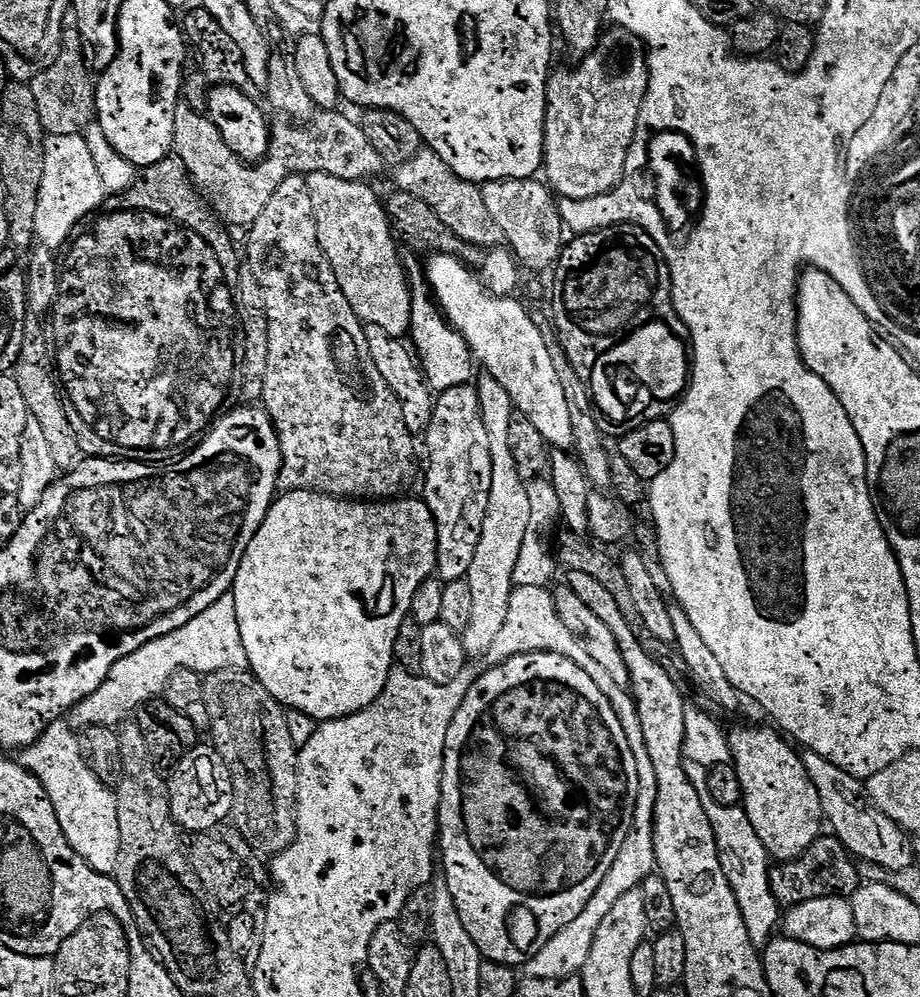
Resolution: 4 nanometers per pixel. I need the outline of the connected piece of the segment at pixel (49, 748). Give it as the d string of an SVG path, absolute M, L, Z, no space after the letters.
M57 722L51 724L29 748L23 749L22 756L24 756L22 757L24 767L38 778L38 782L46 790L46 794L54 806L54 814L58 814L62 834L66 834L66 842L70 842L73 850L91 868L98 870L104 876L112 876L116 871L119 850L116 793L109 785L98 779L94 770L90 770L90 766L86 766L86 762L80 753L80 741L71 723Z

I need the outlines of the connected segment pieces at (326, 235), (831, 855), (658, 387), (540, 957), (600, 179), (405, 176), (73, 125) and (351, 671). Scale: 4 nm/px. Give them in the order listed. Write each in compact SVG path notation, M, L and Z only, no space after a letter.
M309 172L306 179L310 186L310 202L314 202L314 222L318 226L318 242L346 294L346 302L365 325L378 326L395 338L409 335L412 327L412 292L408 288L408 275L404 272L402 252L396 249L397 237L388 221L388 210L383 199L376 197L371 183L363 180L334 178L330 174Z
M834 834L821 835L820 839L811 844L801 856L793 860L777 863L771 869L773 896L777 899L778 904L785 909L798 906L802 902L810 902L814 898L826 898L827 896L851 897L853 892L859 890L861 883L862 879L857 861L854 859L852 853L846 850L844 843Z
M648 328L644 332L640 332L638 336L634 336L626 346L622 346L620 350L616 350L614 354L610 354L608 358L604 358L596 370L596 392L592 396L592 405L596 411L596 416L614 416L620 418L622 416L622 406L616 400L616 396L612 394L610 388L610 374L612 366L632 366L636 370L636 374L658 394L658 396L672 396L679 394L683 397L687 392L690 383L690 344L686 338L678 338L683 342L676 342L674 336L683 336L683 334L668 334L666 328Z
M522 586L513 588L510 594L510 610L506 610L506 623L502 626L498 638L494 638L494 646L482 660L485 665L491 666L501 664L515 656L530 654L531 652L553 652L562 654L570 658L590 678L594 678L594 686L606 694L614 714L618 714L618 722L622 722L622 730L626 730L626 742L630 742L630 751L634 753L634 766L638 769L638 798L634 802L634 818L630 826L630 834L626 834L626 839L618 849L618 858L614 858L614 863L610 865L610 870L606 870L606 878L602 878L602 883L598 885L598 890L594 890L594 898L582 906L582 914L574 918L538 954L528 957L528 963L523 965L522 972L530 980L570 980L579 977L586 966L586 958L590 958L590 946L594 946L594 934L598 934L598 926L602 926L602 921L610 915L618 898L622 894L630 894L630 890L639 888L647 876L656 872L656 855L654 854L654 806L658 802L658 777L654 775L654 762L650 762L650 750L646 748L646 738L642 734L642 722L636 709L636 697L628 688L618 686L614 682L605 668L598 663L582 646L574 634L570 634L570 629L562 623L562 618L558 618L556 609L555 595L548 588L538 586Z
M612 26L601 35L594 50L571 72L564 68L548 78L548 109L544 119L544 167L553 193L566 200L589 200L611 192L624 176L626 154L630 154L638 129L638 114L646 98L649 81L645 46L640 37Z
M421 150L414 158L399 165L395 172L395 187L406 194L414 194L414 198L422 198L422 202L426 202L426 206L430 206L430 210L434 210L434 214L438 214L438 218L442 218L442 222L446 222L446 226L450 226L450 230L454 230L454 234L462 238L462 242L481 250L498 248L505 243L498 222L494 222L490 209L482 198L481 185L458 178L458 174L454 174L454 170L450 170L450 166L446 166L446 162L438 158L438 154Z
M65 11L64 39L60 42L60 53L54 58L51 66L42 74L38 74L30 83L34 90L34 102L38 105L38 118L42 118L42 126L48 136L78 136L96 120L96 84L84 57L84 39L80 33L76 12Z
M286 492L277 495L273 500L262 526L250 538L250 546L246 554L242 554L242 562L238 566L238 574L232 583L231 596L236 603L238 614L238 630L242 634L242 646L246 646L248 668L252 675L270 690L270 694L285 709L310 714L317 722L326 720L343 720L355 712L361 712L370 706L382 694L386 679L386 667L380 659L391 657L396 650L396 629L398 618L409 615L414 594L418 594L418 586L426 582L436 572L436 523L434 514L430 514L428 505L423 499L393 498L387 502L357 502L334 496L324 496L321 492Z

